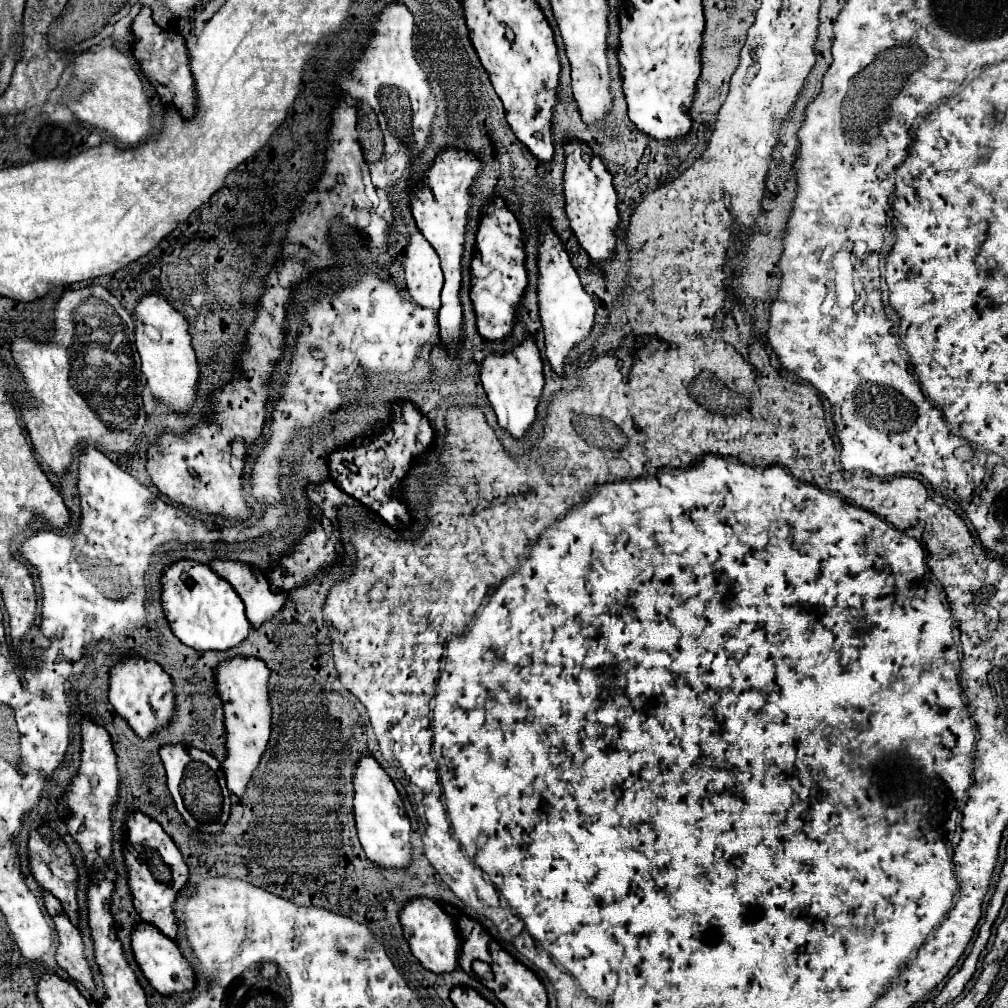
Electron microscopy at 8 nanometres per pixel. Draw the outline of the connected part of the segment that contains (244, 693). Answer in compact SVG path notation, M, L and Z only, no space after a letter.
M234 658L230 662L222 662L216 668L216 682L218 692L224 704L224 724L226 724L226 748L228 758L224 760L222 768L226 774L228 790L242 798L252 782L256 766L268 748L270 734L272 734L272 702L268 696L268 680L270 670L262 660L256 658Z

